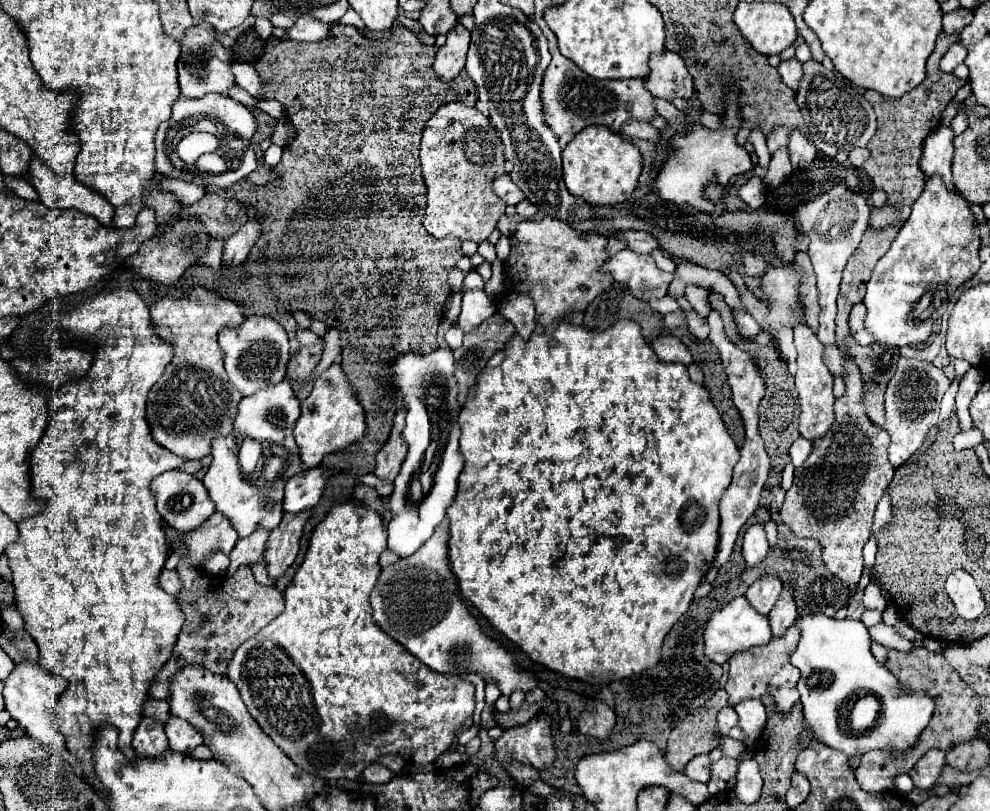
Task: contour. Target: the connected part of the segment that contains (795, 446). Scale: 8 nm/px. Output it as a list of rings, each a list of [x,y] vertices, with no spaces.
[[[798,437],[798,439],[792,443],[792,447],[790,447],[790,457],[792,457],[794,467],[800,467],[800,465],[808,459],[810,453],[812,453],[812,441],[808,441],[808,439],[804,439],[804,437]]]

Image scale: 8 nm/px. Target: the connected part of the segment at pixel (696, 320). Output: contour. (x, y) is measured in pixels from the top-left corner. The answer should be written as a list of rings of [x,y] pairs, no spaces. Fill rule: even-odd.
[[[688,311],[686,313],[686,327],[690,329],[690,333],[698,339],[706,339],[710,329],[708,329],[708,321],[704,317],[700,317],[696,311]]]

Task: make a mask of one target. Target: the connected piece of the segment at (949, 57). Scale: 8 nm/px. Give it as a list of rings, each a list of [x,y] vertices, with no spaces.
[[[954,43],[954,45],[948,49],[948,53],[942,57],[940,69],[946,71],[946,73],[952,73],[952,71],[966,59],[966,55],[968,55],[966,47],[962,47],[962,43]]]

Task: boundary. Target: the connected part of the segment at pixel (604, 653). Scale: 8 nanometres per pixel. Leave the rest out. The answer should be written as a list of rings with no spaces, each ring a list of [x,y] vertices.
[[[562,321],[552,335],[534,333],[530,341],[524,341],[520,335],[512,337],[510,345],[488,361],[478,377],[478,385],[470,389],[470,397],[458,415],[458,425],[462,431],[460,451],[464,455],[464,469],[458,479],[456,499],[448,509],[448,559],[462,595],[532,661],[564,677],[602,685],[656,667],[664,637],[688,611],[694,591],[712,567],[718,547],[718,503],[732,481],[732,469],[740,457],[710,393],[690,381],[684,365],[658,361],[634,321],[618,321],[618,325],[604,333]]]

